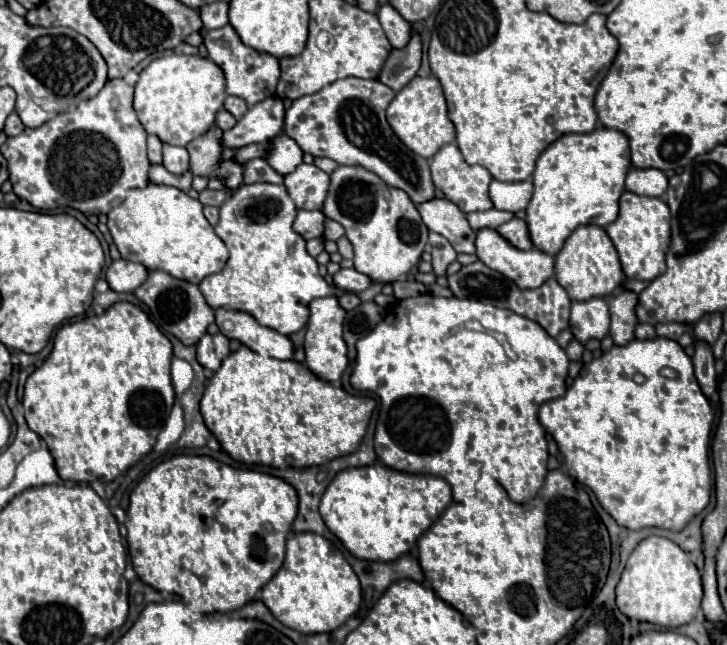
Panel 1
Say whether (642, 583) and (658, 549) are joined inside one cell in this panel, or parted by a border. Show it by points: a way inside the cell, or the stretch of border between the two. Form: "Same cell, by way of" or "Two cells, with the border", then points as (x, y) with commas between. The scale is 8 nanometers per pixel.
Same cell, by way of (653, 567)

